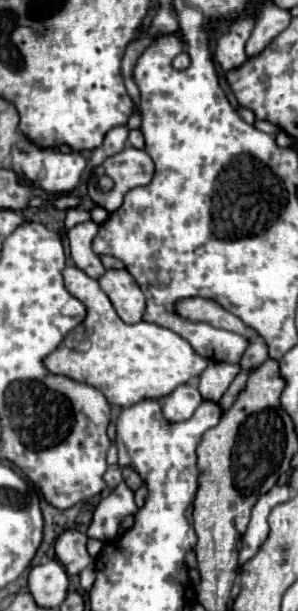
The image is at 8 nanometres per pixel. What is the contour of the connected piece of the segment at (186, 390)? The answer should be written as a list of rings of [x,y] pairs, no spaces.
[[[187,382],[177,386],[171,394],[163,398],[163,414],[171,422],[181,422],[193,416],[197,406],[203,402],[195,384]]]

